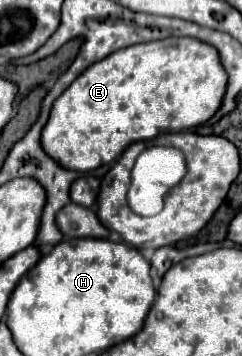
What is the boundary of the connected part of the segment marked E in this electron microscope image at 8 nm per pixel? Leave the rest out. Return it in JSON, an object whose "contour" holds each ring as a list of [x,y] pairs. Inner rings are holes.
{"contour":[[[172,37],[120,49],[90,65],[54,101],[42,133],[44,151],[60,167],[78,173],[110,165],[136,141],[208,121],[220,107],[226,81],[216,49],[198,39]]]}

